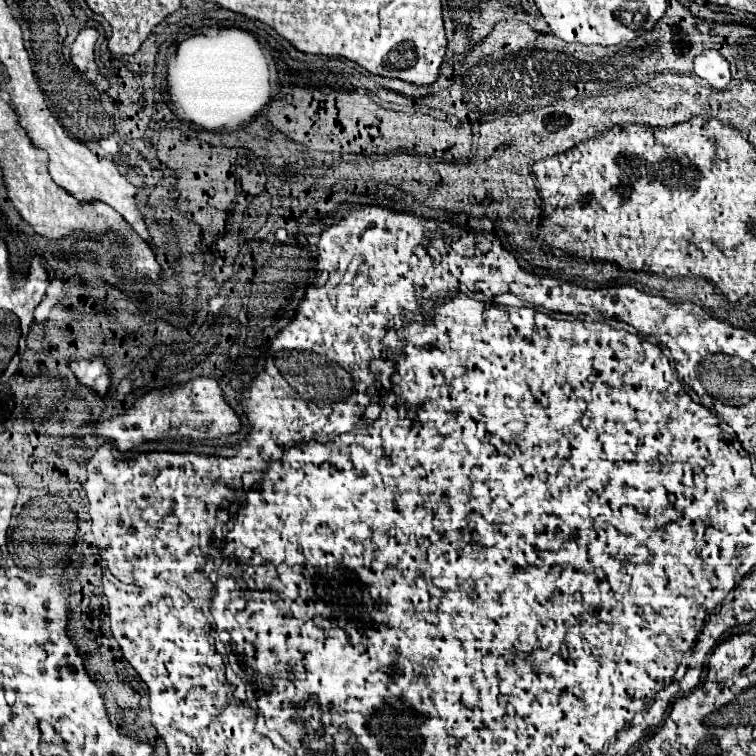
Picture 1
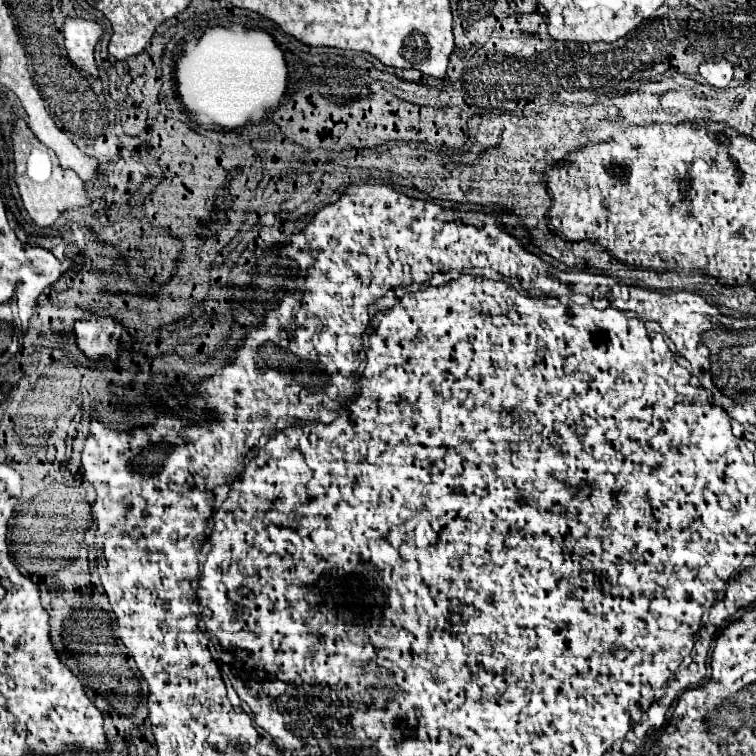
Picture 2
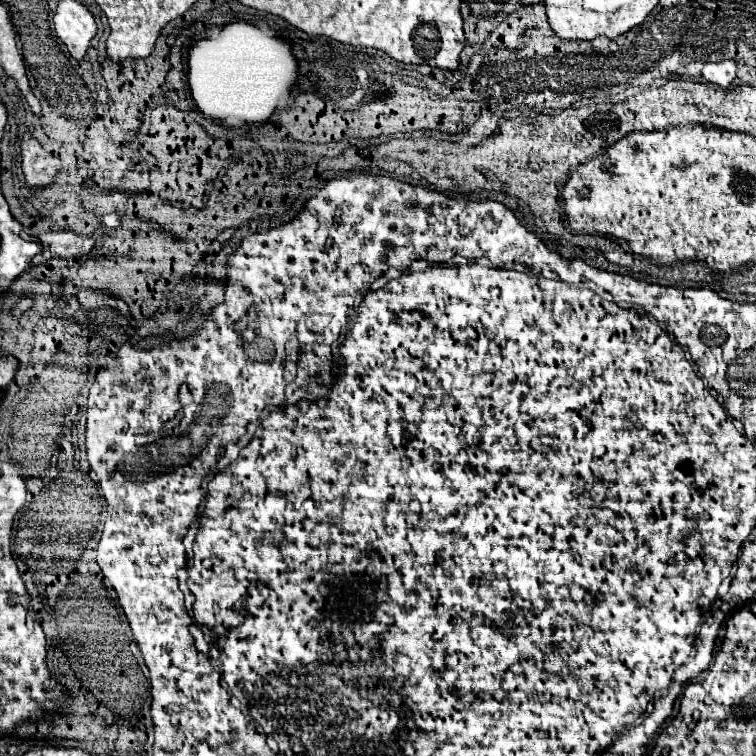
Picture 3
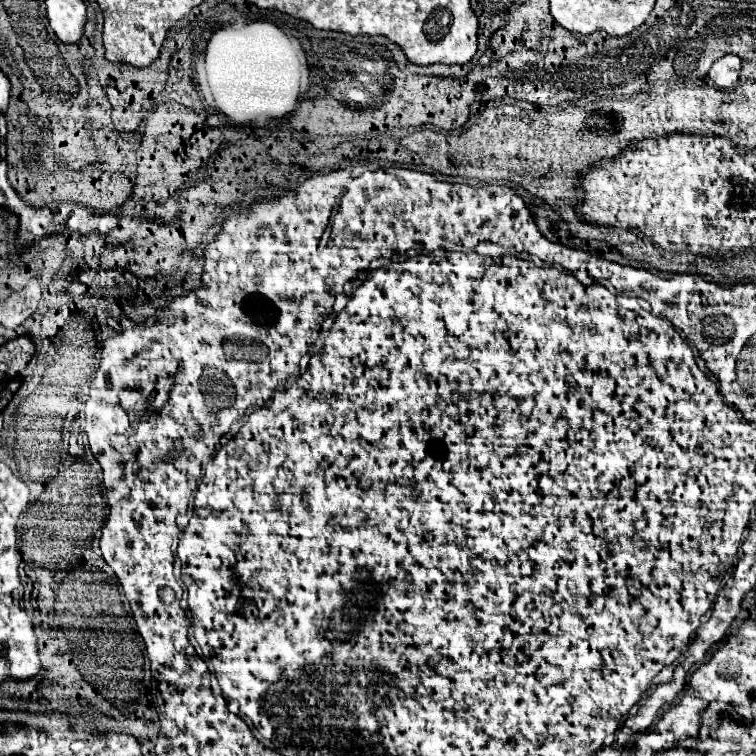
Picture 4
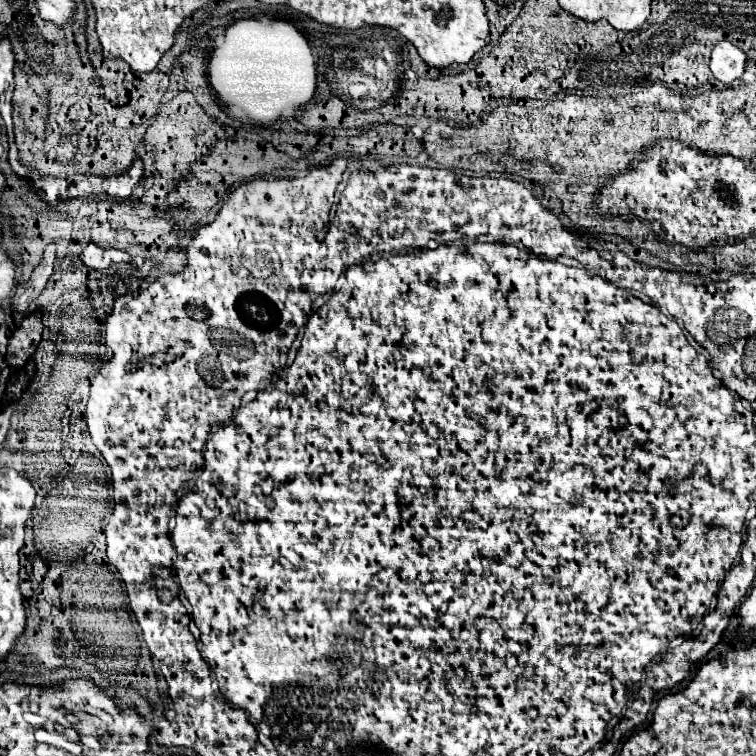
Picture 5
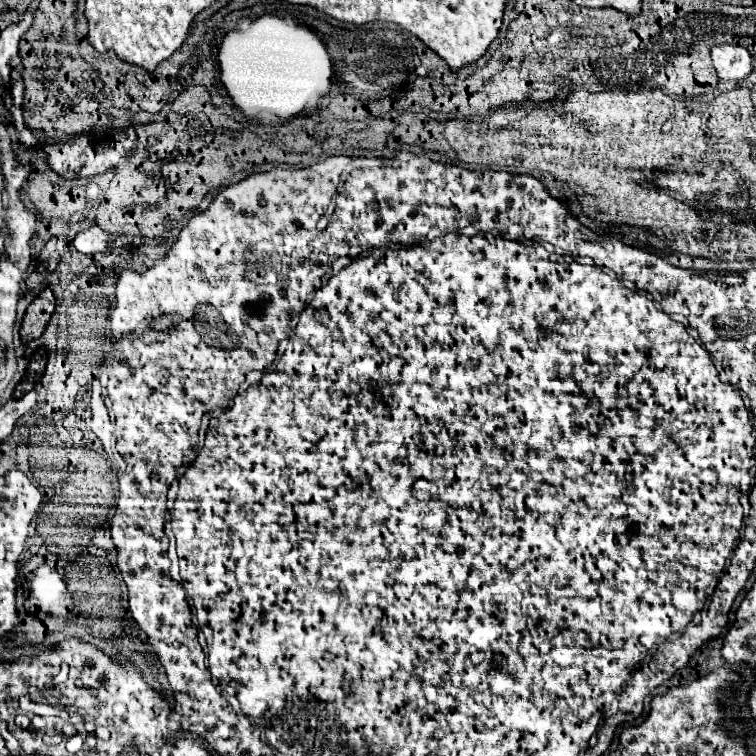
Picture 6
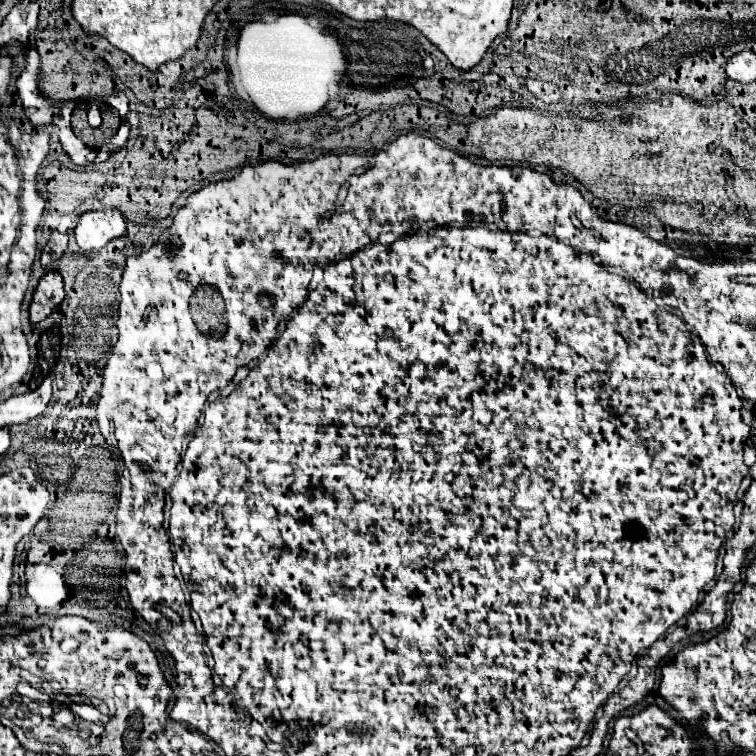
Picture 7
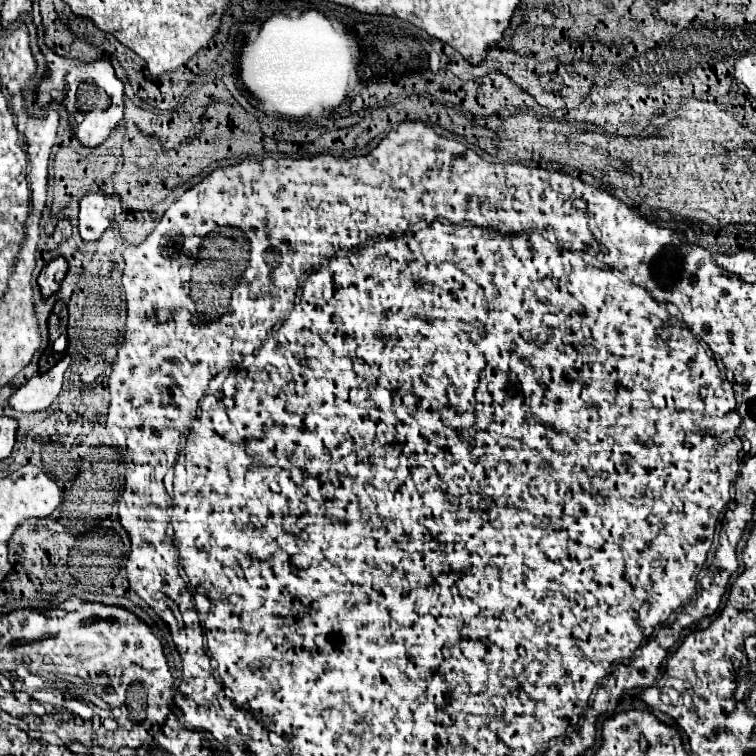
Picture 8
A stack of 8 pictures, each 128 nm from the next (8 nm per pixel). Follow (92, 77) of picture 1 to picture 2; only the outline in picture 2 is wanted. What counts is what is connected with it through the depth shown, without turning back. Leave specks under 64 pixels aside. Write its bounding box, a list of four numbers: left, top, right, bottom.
[64,18,102,78]

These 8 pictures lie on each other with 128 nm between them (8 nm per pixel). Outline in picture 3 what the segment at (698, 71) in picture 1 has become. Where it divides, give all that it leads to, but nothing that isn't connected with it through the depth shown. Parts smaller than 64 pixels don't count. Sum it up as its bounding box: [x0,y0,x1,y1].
[702,60,736,88]

